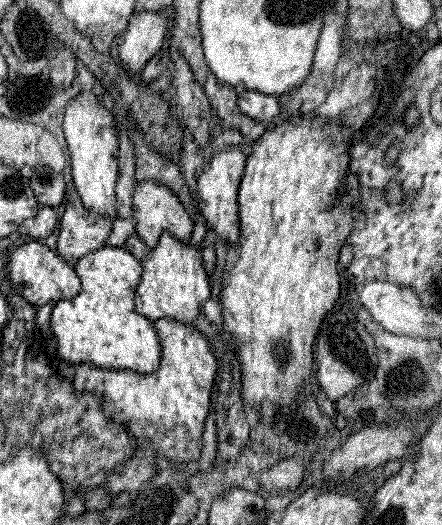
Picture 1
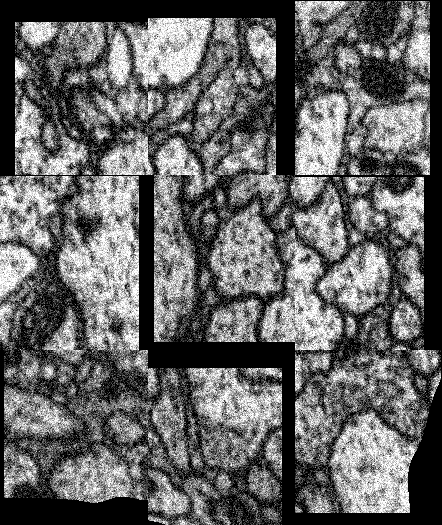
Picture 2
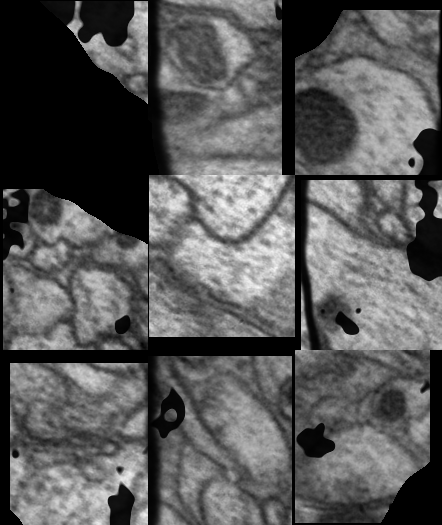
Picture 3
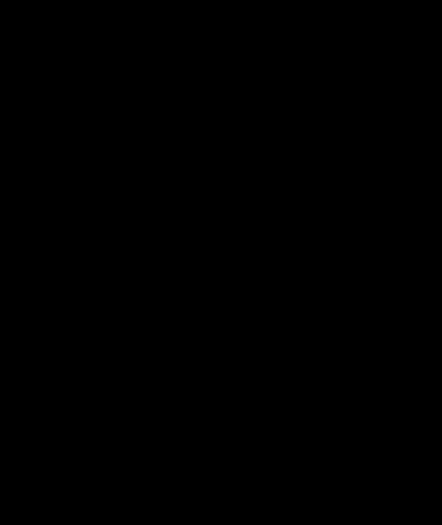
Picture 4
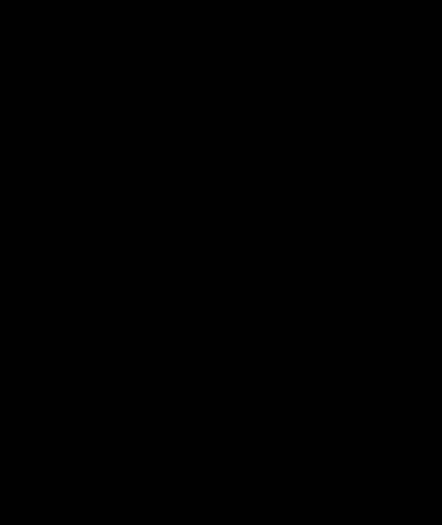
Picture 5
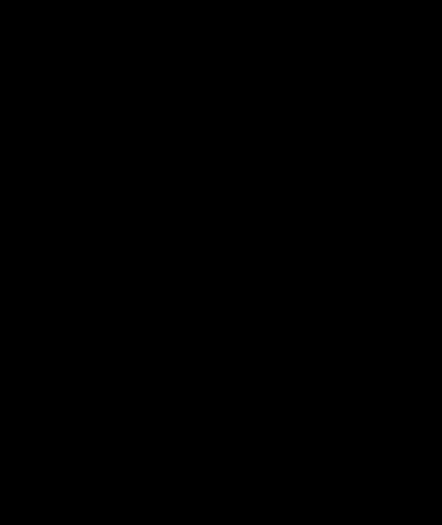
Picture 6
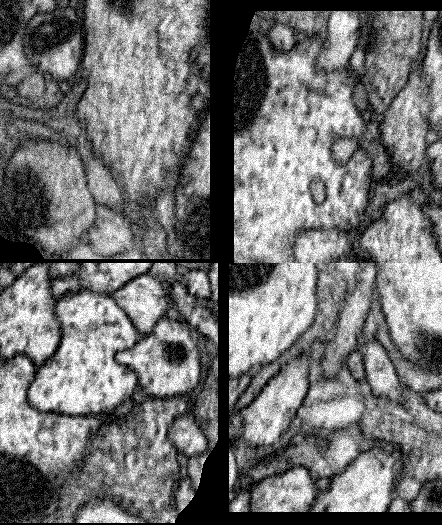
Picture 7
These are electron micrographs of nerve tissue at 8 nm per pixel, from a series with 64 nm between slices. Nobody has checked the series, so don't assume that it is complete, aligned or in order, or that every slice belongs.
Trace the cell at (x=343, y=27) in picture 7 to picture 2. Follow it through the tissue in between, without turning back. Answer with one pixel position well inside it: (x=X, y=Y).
(x=40, y=26)

